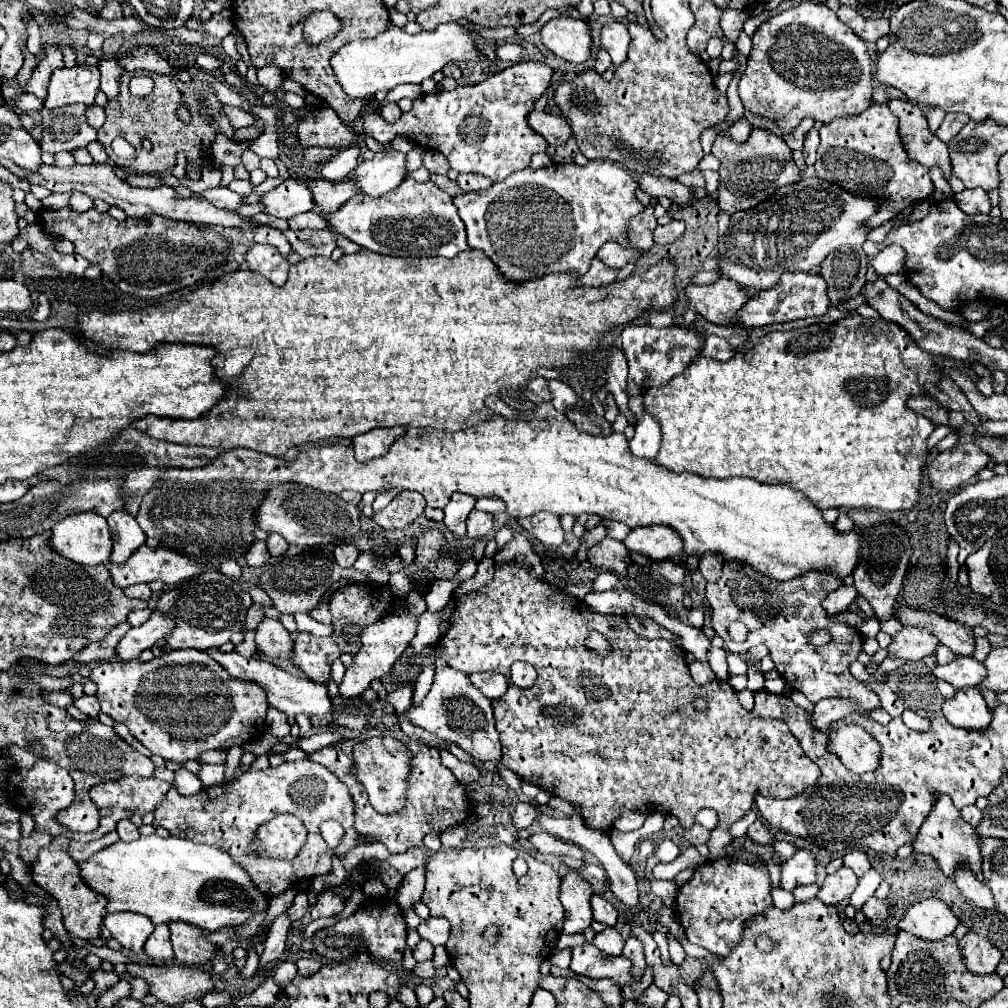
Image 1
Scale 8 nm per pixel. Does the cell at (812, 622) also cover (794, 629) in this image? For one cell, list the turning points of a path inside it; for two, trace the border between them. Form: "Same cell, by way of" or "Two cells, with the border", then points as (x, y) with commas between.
Same cell, by way of (794, 627)

